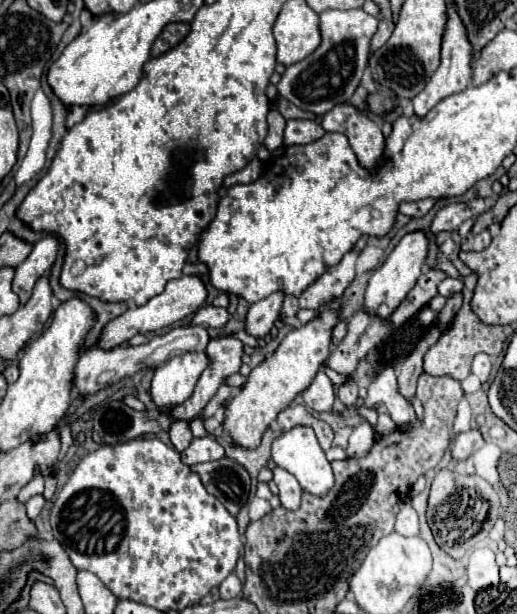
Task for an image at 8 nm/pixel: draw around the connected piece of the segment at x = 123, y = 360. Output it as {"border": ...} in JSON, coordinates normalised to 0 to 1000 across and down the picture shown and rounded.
{"border":[[[366,529],[366,533],[338,533],[331,536],[327,542],[319,546],[304,546],[296,549],[284,562],[273,562],[273,565],[253,565],[253,562],[230,562],[226,568],[211,568],[211,572],[199,572],[199,568],[180,568],[180,572],[168,572],[153,581],[153,591],[145,594],[145,604],[141,604],[141,630],[149,634],[149,640],[157,647],[168,647],[168,643],[180,643],[188,640],[191,634],[215,627],[219,621],[226,624],[230,617],[238,614],[250,614],[257,607],[265,607],[269,601],[277,601],[277,588],[311,562],[319,559],[331,559],[335,552],[342,549],[354,549],[354,546],[377,546],[381,549],[381,565],[377,572],[397,572],[400,559],[404,559],[404,546],[400,546],[400,536],[389,533],[389,529]]]}

